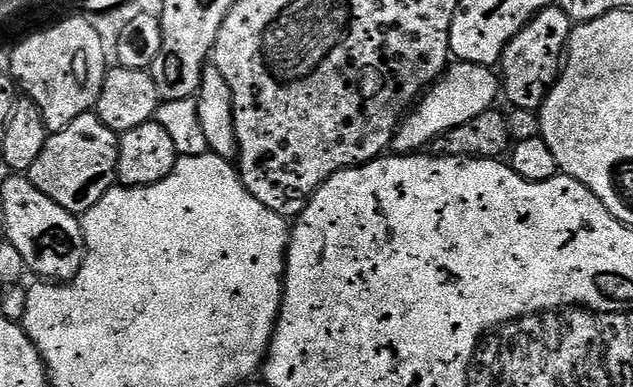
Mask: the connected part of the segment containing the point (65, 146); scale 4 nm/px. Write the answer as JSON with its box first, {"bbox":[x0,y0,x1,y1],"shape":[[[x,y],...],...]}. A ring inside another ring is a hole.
{"bbox":[27,112,119,216],"shape":[[[90,112],[79,116],[79,120],[71,120],[71,124],[67,124],[67,128],[63,128],[58,134],[50,134],[43,152],[39,152],[35,164],[31,164],[27,177],[31,184],[35,184],[35,188],[39,188],[39,192],[43,192],[43,196],[51,196],[55,204],[80,216],[87,213],[95,204],[99,204],[99,200],[103,200],[105,193],[117,182],[118,160],[119,135],[107,128],[107,124],[103,124],[103,120],[99,120],[96,113]]]}

